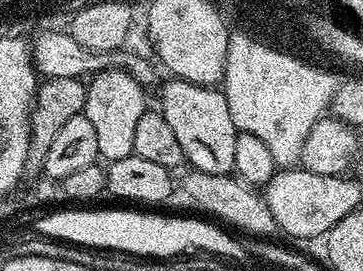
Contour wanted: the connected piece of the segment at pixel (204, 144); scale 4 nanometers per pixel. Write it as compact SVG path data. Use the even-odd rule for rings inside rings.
M175 77L160 91L160 110L182 145L182 153L189 168L210 175L227 175L234 168L234 145L237 130L230 119L229 106L223 90L194 85Z

